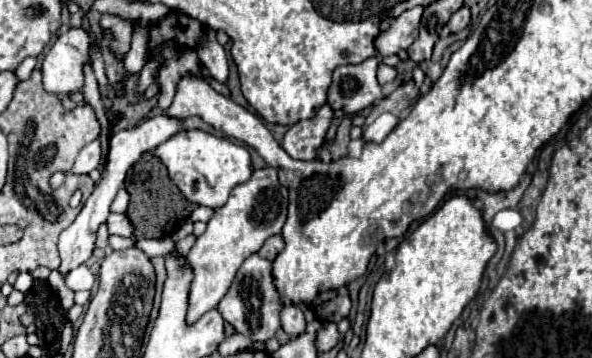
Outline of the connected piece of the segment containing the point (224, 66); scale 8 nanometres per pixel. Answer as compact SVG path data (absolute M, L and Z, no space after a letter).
M207 28L205 32L205 40L203 44L197 48L197 56L199 60L205 64L205 68L209 70L209 74L219 80L225 82L229 76L229 62L224 47L215 40L215 32Z

